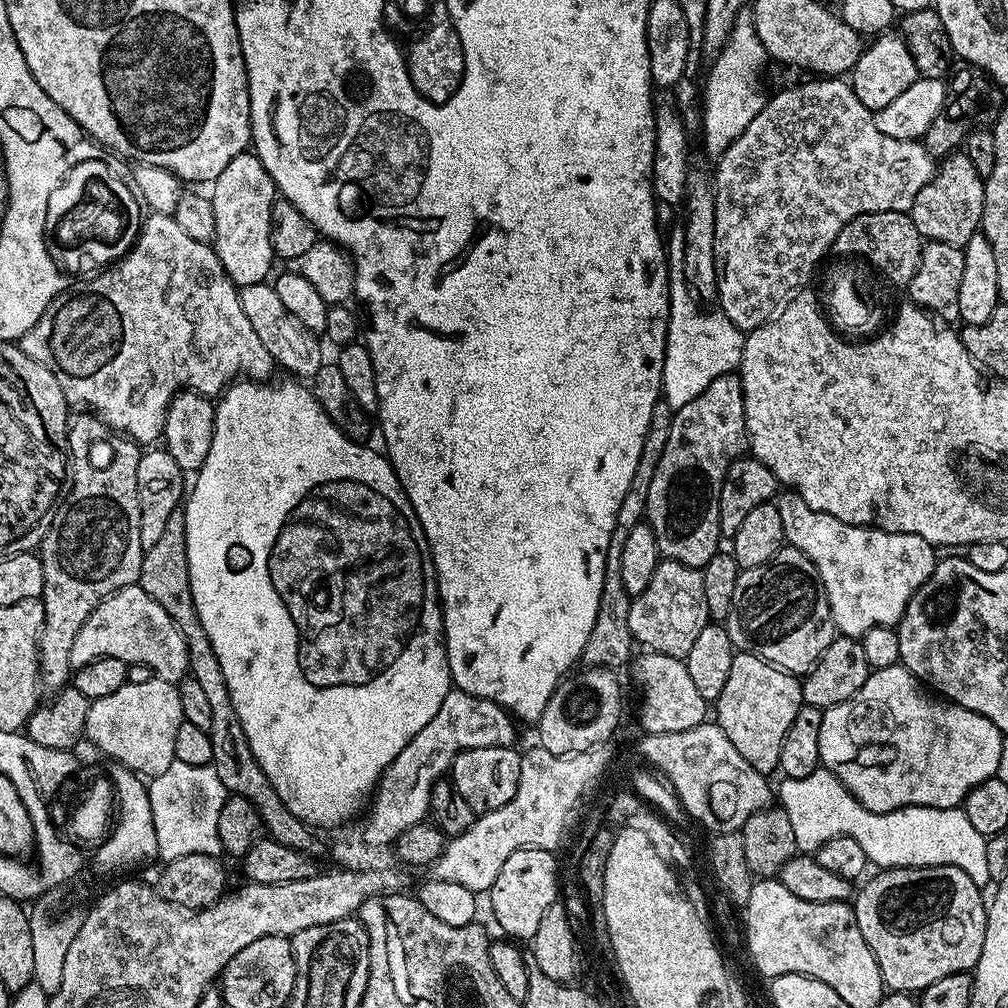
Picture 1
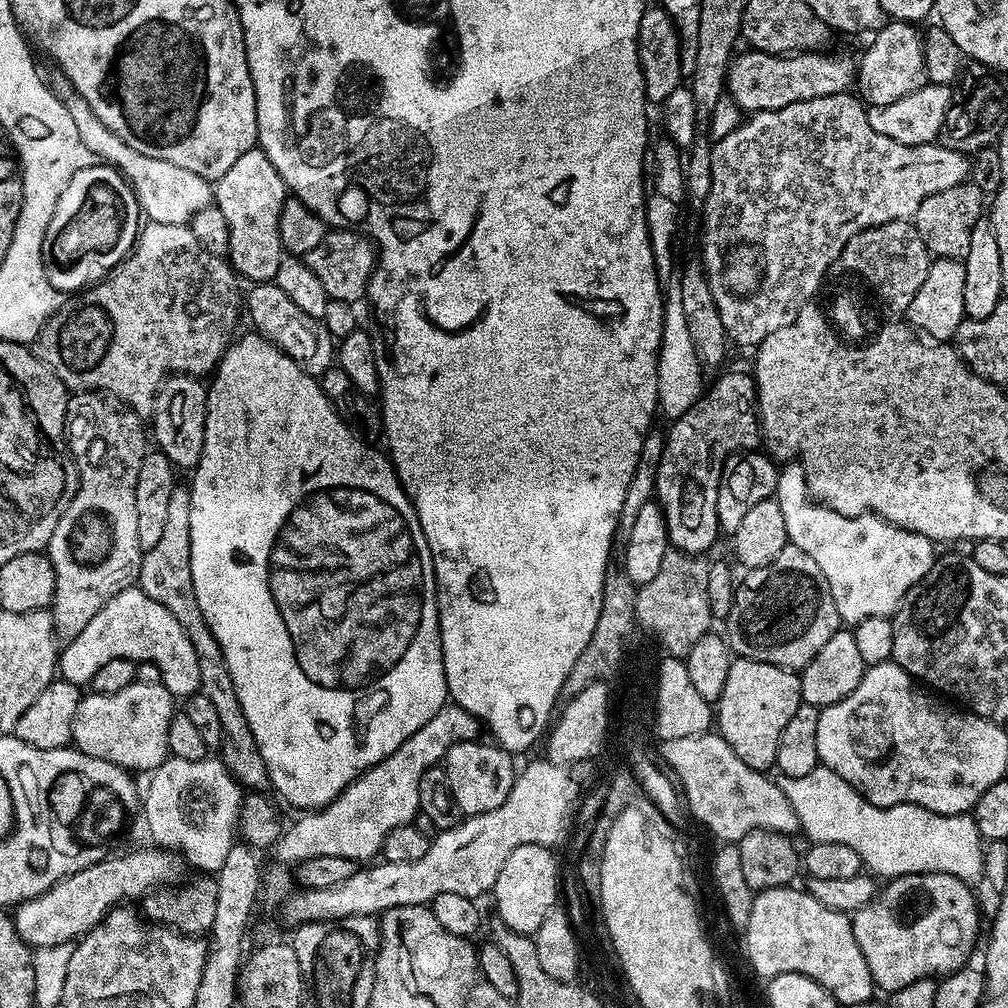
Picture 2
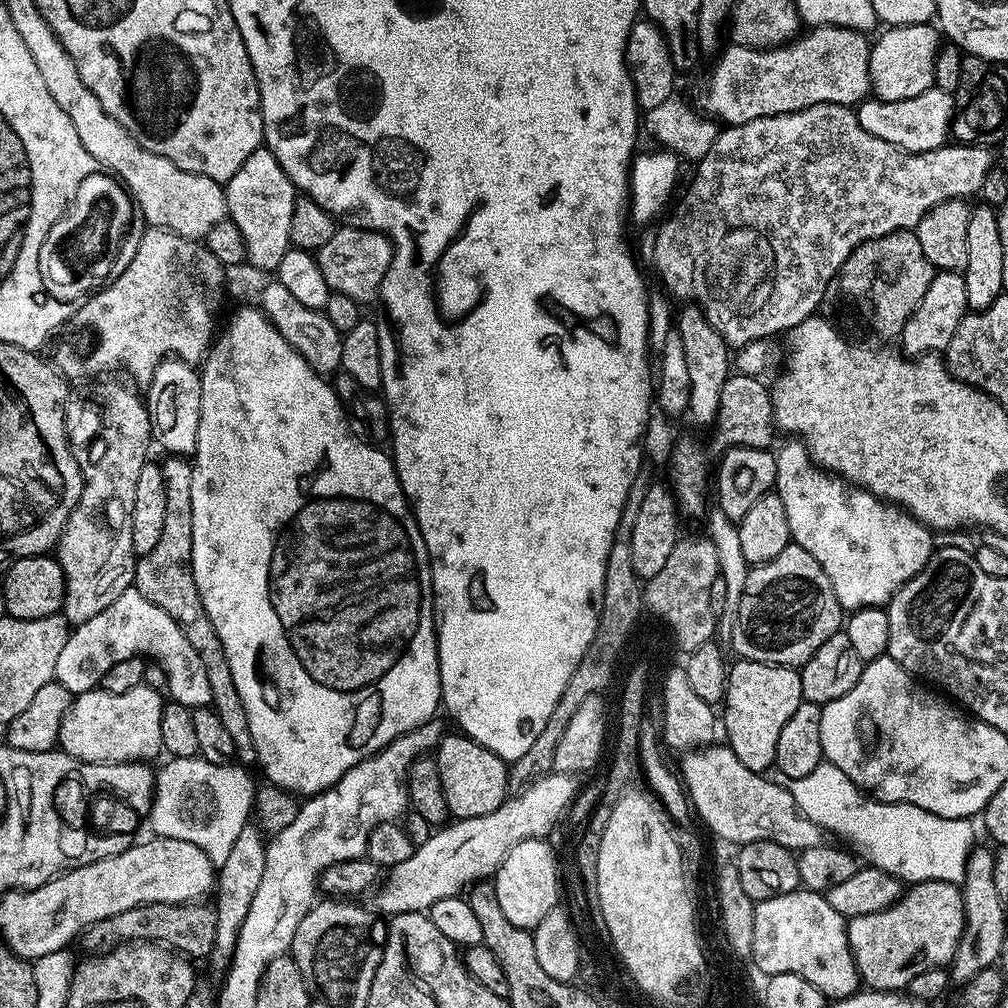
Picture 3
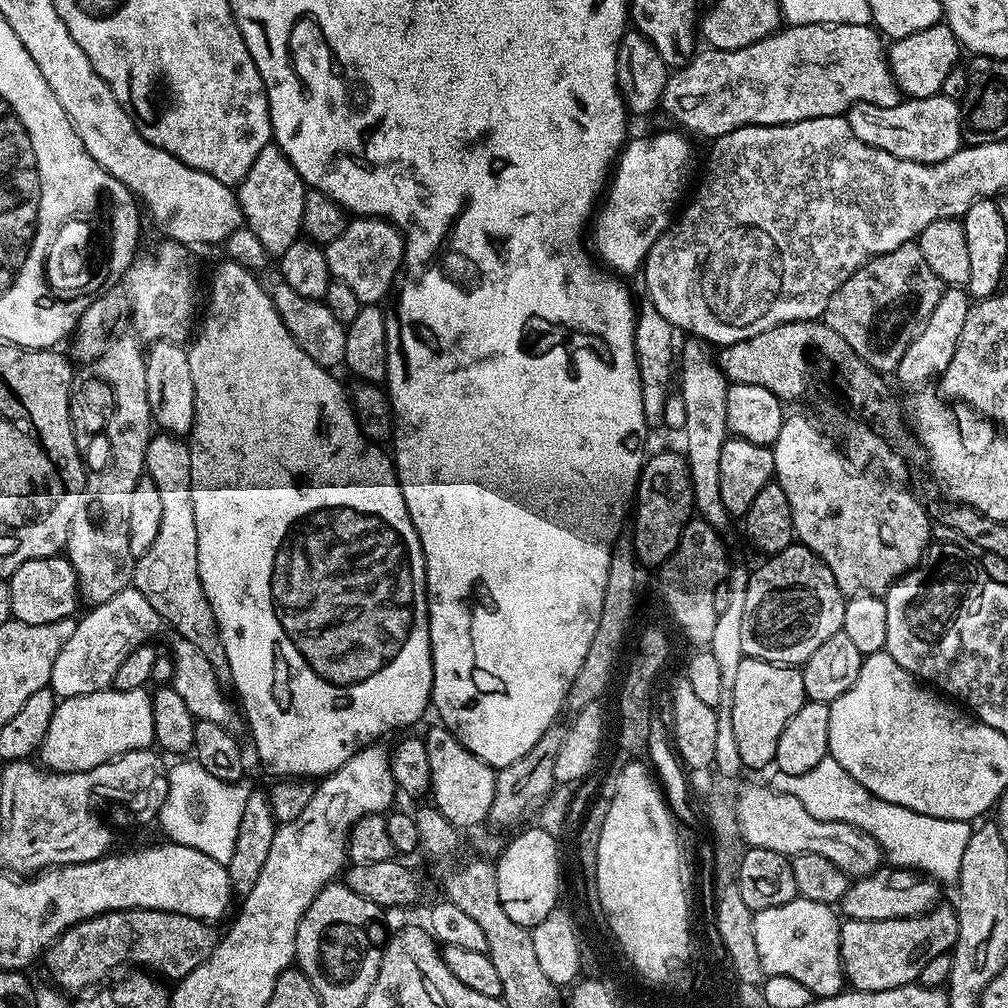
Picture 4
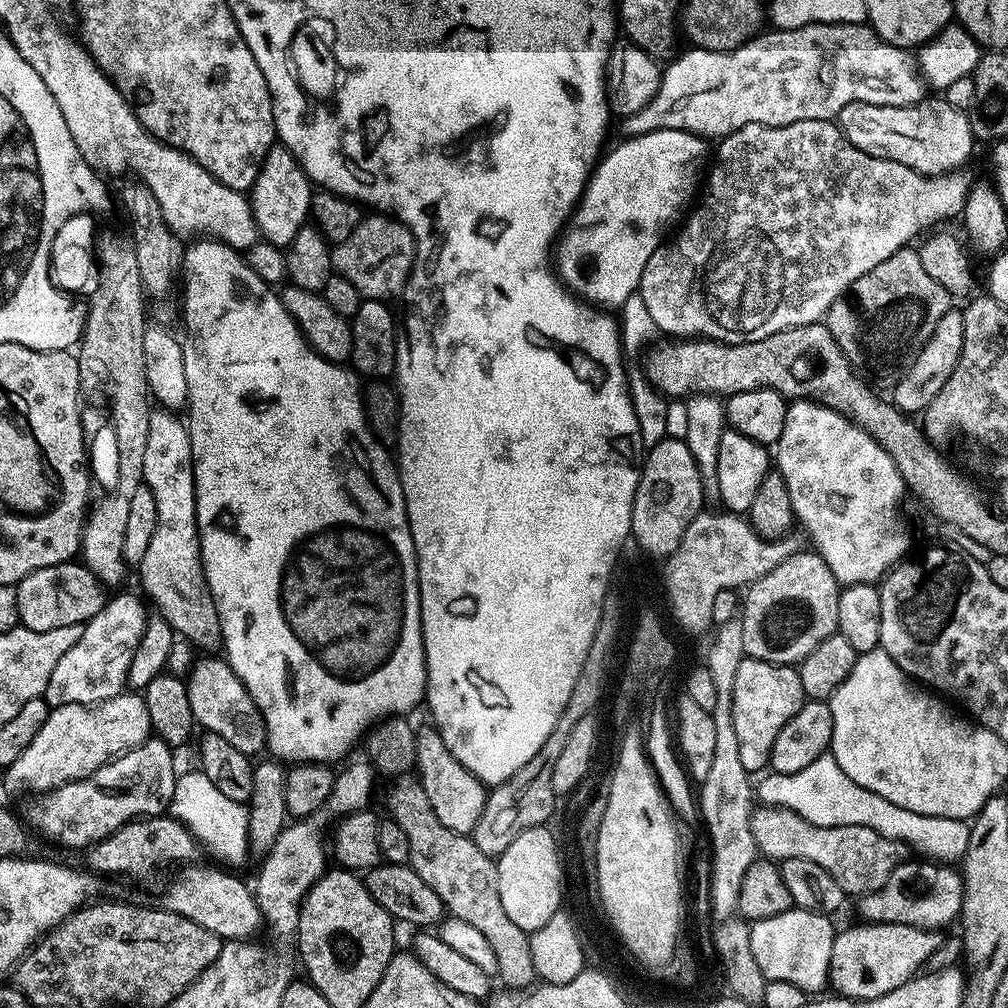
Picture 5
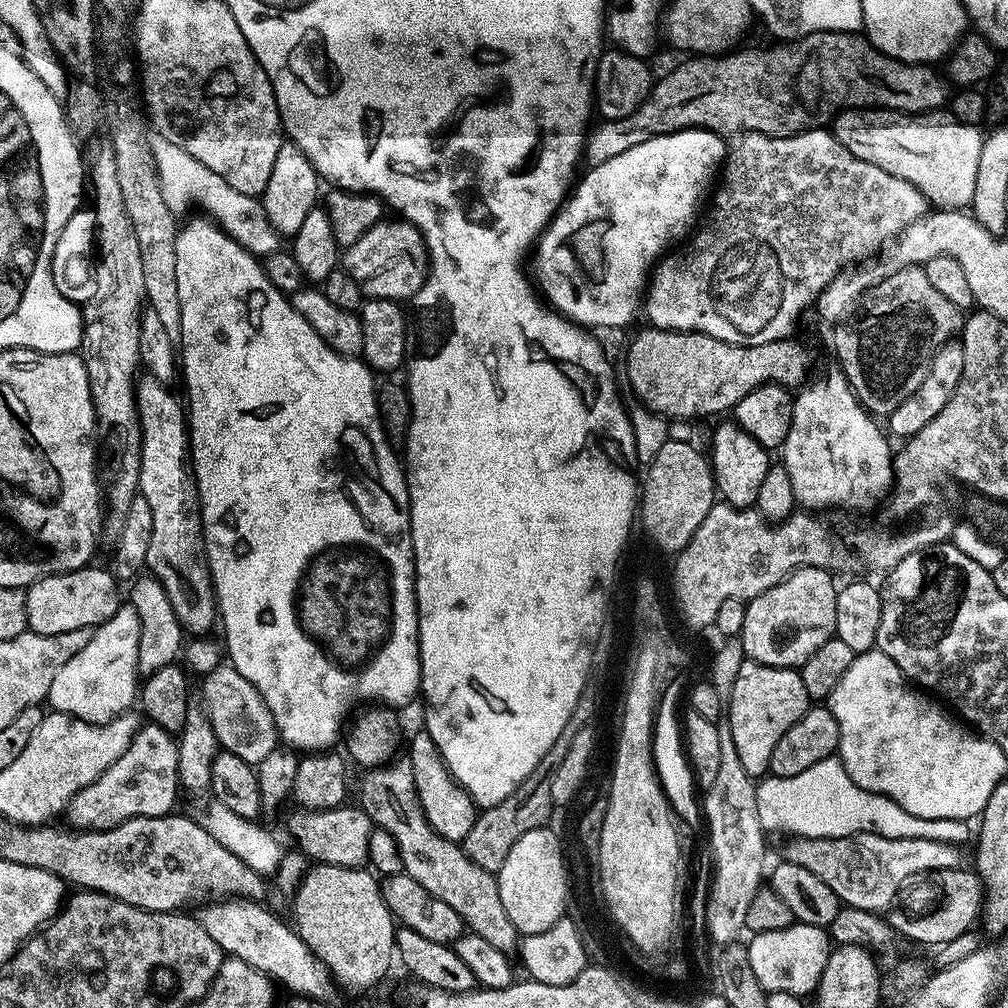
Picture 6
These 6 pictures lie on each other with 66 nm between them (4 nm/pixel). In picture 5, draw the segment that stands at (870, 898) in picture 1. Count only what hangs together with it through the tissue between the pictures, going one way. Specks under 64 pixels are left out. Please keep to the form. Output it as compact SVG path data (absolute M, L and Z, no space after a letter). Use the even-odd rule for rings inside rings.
M856 922L853 928L841 927L834 938L834 950L830 950L831 991L845 1000L882 998L882 994L898 990L898 986L917 975L941 941L939 931L918 926Z

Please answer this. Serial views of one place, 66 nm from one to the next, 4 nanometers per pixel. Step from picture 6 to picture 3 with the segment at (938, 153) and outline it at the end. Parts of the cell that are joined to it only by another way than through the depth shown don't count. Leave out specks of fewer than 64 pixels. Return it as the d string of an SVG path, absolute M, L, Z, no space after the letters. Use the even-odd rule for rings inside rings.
M933 86L930 90L918 94L918 98L906 98L902 102L865 99L855 109L855 114L862 130L874 134L874 138L882 138L882 142L890 142L906 152L929 152L949 143L953 111L953 93L943 92L941 88Z

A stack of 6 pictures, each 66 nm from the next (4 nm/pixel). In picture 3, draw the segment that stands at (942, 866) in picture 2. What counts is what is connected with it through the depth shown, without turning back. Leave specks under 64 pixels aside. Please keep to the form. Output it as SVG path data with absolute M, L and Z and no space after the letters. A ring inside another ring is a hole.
M827 762L814 766L814 771L806 774L806 778L787 781L786 787L804 817L825 833L833 832L834 835L849 840L857 848L855 851L868 859L865 861L871 867L886 870L891 876L897 876L901 882L907 882L909 885L921 884L927 880L959 885L963 881L968 855L972 853L974 847L972 839L976 836L971 819L942 818L938 814L930 814L930 810L922 810L913 804L885 804L883 800L869 796L853 780L846 778L846 774L838 770L838 766Z

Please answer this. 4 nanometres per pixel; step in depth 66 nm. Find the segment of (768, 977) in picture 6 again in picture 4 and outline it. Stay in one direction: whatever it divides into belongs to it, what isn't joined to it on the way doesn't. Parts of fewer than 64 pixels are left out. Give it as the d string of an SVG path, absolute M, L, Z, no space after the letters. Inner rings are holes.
M803 898L755 913L752 917L754 942L758 945L758 958L765 977L795 978L816 998L836 996L845 991L844 967L840 961L841 923L833 905Z

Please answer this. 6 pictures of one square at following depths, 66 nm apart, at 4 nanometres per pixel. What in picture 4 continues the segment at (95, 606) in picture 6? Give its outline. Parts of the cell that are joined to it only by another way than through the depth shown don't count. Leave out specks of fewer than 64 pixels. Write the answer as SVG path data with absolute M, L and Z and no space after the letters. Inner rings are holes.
M57 554L46 558L30 558L30 562L22 562L22 566L14 570L14 574L8 577L6 583L10 594L11 619L13 620L26 622L30 626L42 626L46 622L58 622L67 616L77 615L76 604L81 603L80 587L76 581L74 566L68 561L67 555Z

